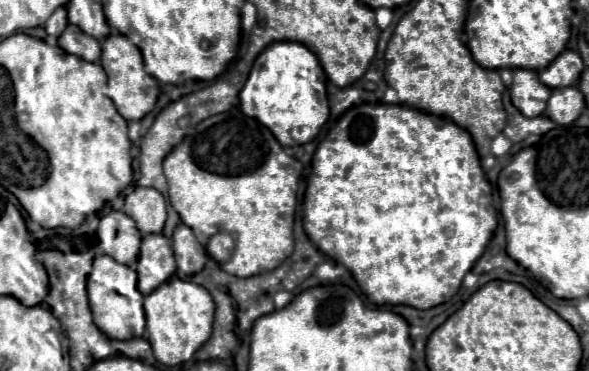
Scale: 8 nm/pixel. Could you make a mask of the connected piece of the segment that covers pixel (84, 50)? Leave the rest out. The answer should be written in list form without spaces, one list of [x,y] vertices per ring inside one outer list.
[[[69,25],[67,29],[65,29],[65,33],[59,37],[59,45],[67,51],[67,53],[73,53],[73,55],[77,55],[77,57],[81,57],[81,59],[85,59],[85,61],[99,61],[99,57],[101,57],[101,47],[99,47],[99,43],[93,39],[93,37],[89,37],[89,35],[85,35],[85,33],[81,33],[75,25]]]

